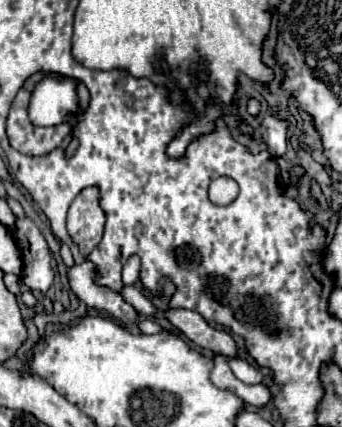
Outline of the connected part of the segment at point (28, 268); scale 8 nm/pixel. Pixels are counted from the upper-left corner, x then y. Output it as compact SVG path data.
M18 218L16 226L18 226L18 248L24 258L22 280L30 290L46 292L54 282L48 244L38 226L30 218L24 220Z

